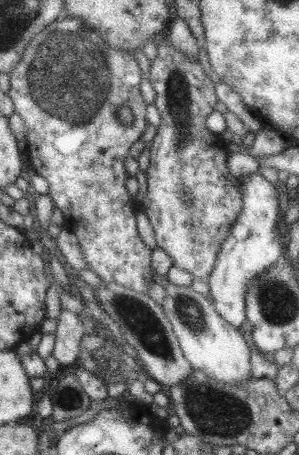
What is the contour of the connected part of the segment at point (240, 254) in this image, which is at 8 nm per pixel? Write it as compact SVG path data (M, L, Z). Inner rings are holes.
M255 172L240 177L238 188L241 192L242 209L217 251L217 259L209 273L207 284L213 297L214 310L228 324L239 329L246 319L244 294L249 279L283 259L283 242L277 229L277 220L280 219L281 213L274 186L259 172Z

